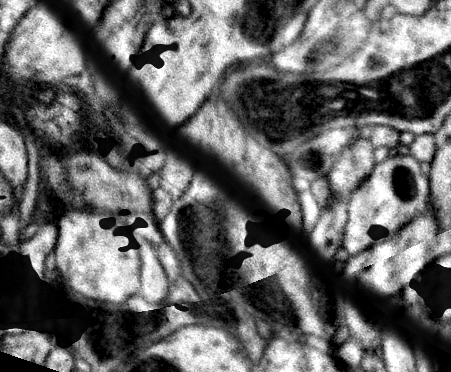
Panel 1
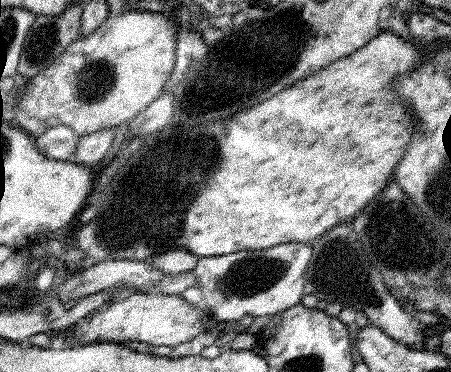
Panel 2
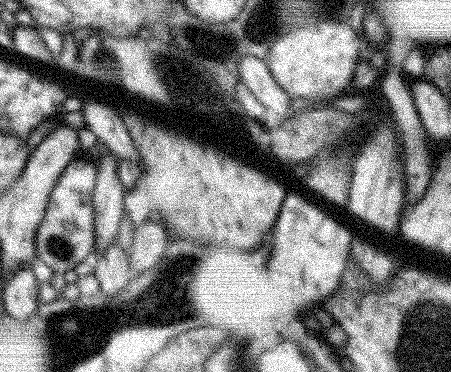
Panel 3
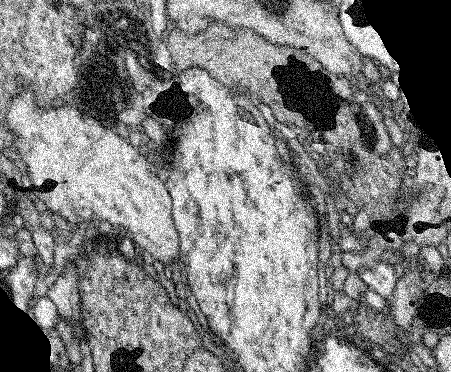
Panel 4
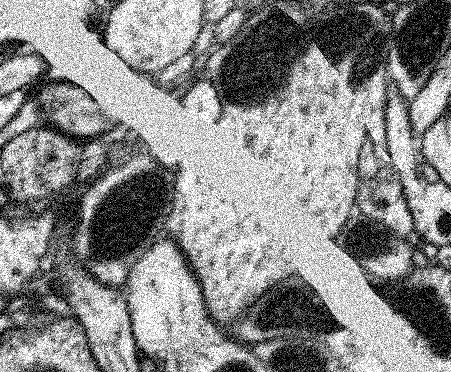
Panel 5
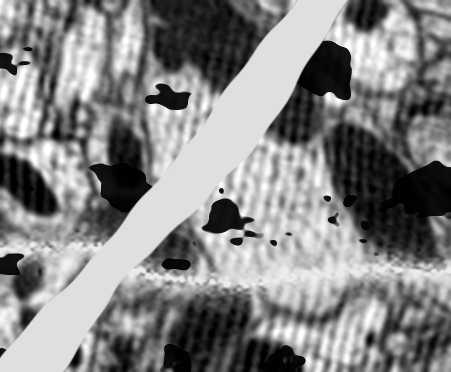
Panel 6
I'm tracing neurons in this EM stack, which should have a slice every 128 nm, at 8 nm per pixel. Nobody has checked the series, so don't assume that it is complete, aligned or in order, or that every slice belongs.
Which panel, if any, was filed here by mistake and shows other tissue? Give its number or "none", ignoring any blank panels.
4

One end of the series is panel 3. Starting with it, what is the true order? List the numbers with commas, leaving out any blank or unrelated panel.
3, 1, 5, 6, 2

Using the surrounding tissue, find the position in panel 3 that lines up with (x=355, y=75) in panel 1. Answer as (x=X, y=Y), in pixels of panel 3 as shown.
(x=133, y=337)

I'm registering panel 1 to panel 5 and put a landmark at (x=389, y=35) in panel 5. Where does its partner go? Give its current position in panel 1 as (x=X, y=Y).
(x=336, y=310)

